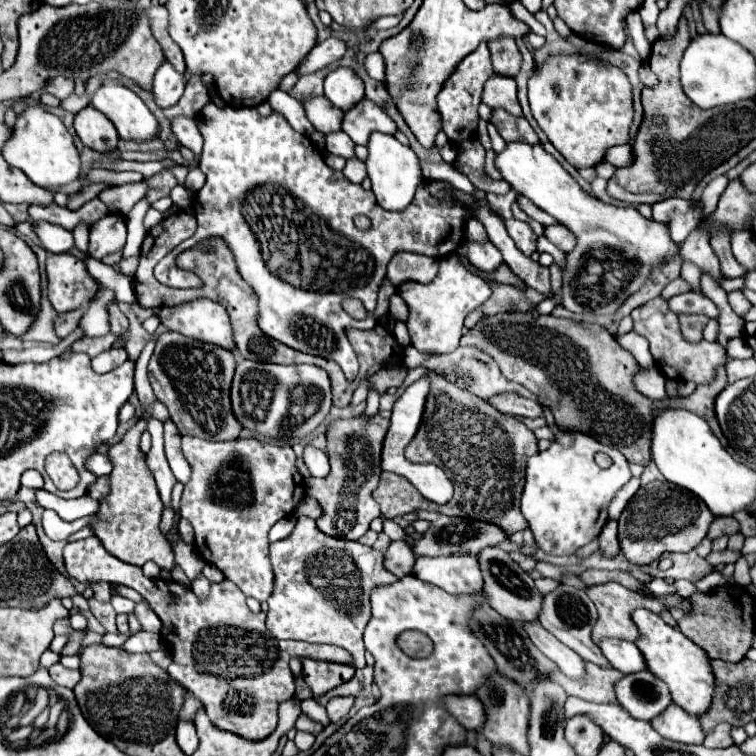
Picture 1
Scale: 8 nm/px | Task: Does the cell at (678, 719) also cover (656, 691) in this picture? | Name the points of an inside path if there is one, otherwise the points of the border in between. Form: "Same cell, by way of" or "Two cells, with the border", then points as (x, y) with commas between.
Two cells, with the border (650, 721), (654, 716), (658, 716), (658, 714), (666, 710), (667, 705), (670, 705), (673, 701)

